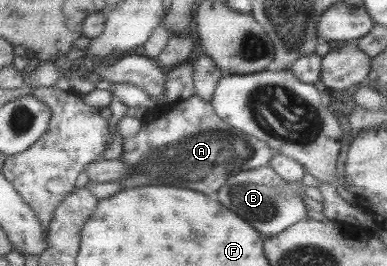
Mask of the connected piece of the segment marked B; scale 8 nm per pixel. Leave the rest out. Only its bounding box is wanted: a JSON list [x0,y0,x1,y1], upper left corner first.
[218,165,306,237]

